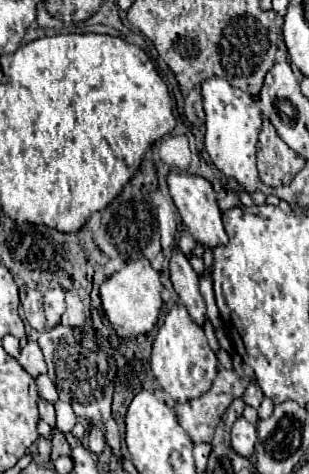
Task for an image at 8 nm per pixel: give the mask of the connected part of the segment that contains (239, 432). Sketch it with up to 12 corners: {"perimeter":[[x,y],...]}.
{"perimeter":[[238,417],[232,425],[232,447],[250,457],[258,439],[256,427]]}

